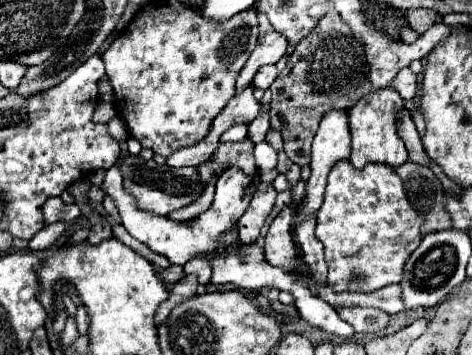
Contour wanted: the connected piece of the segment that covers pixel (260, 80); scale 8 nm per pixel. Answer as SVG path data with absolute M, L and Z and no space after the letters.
M266 65L266 67L260 67L258 73L254 75L254 87L260 87L260 89L268 89L272 85L272 81L276 79L276 67L274 65Z

